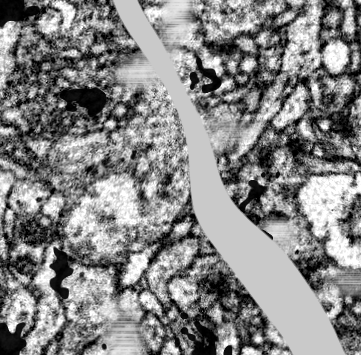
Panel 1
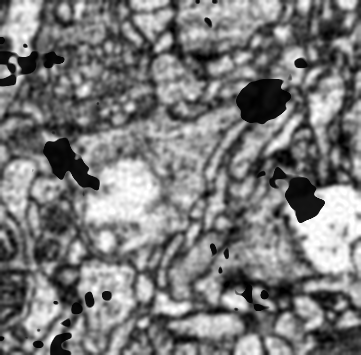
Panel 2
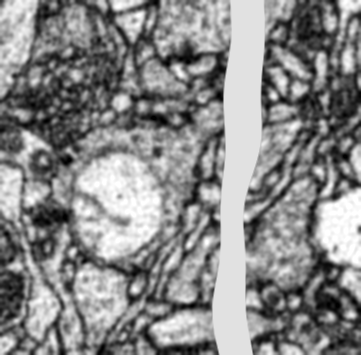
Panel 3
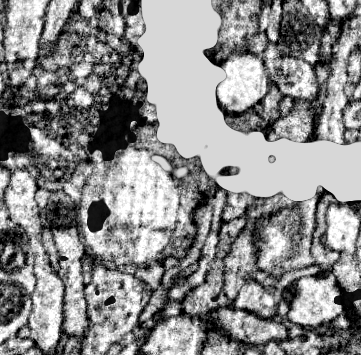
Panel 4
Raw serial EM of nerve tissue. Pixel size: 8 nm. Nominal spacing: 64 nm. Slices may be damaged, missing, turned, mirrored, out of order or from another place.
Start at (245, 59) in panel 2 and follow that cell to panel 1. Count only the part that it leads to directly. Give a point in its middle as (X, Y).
(245, 44)

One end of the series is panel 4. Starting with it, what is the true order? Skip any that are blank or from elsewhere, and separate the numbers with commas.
4, 3, 2, 1

